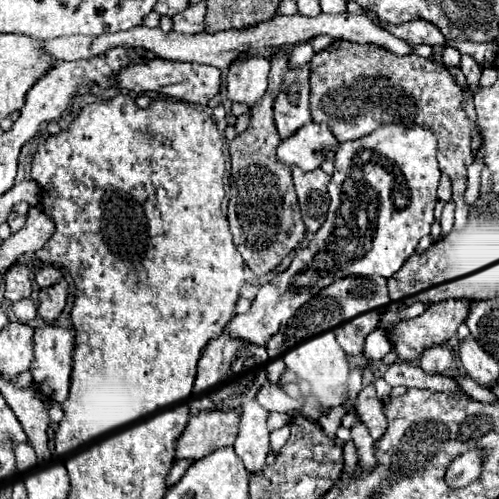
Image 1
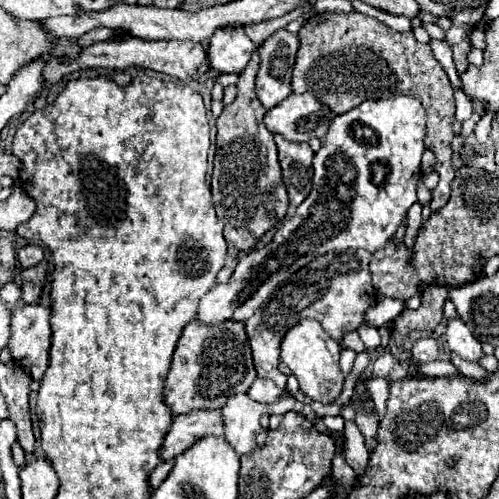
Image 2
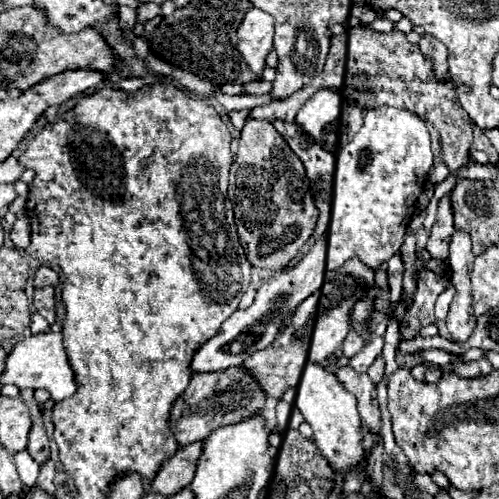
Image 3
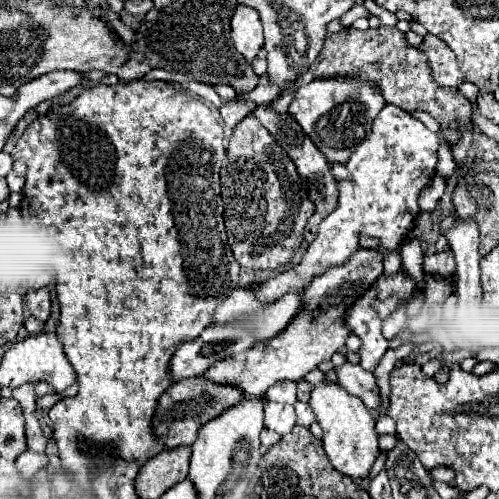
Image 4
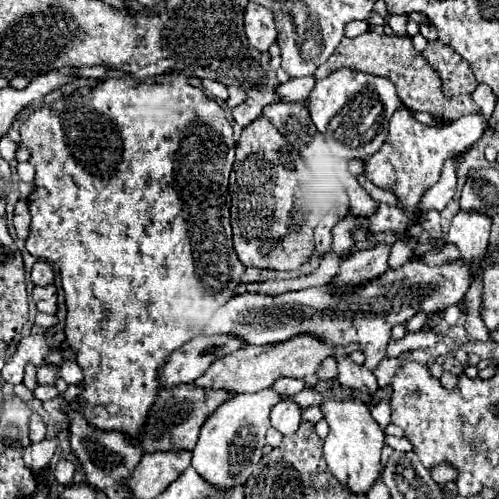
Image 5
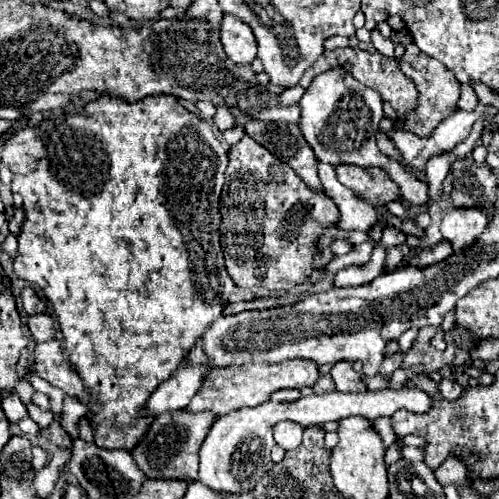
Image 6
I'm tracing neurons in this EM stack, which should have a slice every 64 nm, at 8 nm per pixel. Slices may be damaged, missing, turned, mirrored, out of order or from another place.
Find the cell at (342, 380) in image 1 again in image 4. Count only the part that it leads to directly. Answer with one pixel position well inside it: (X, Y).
(352, 444)

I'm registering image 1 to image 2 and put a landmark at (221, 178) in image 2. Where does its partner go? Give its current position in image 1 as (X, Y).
(237, 202)

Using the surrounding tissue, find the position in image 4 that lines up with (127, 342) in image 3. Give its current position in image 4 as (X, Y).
(118, 341)

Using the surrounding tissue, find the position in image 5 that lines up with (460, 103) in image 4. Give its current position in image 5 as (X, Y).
(472, 108)

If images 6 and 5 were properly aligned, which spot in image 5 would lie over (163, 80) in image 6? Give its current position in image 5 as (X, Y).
(179, 59)

